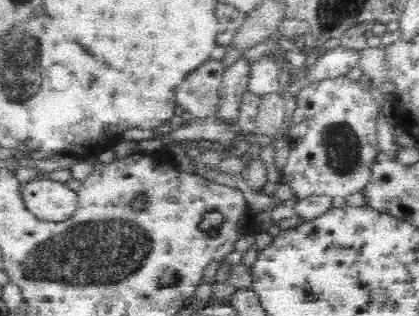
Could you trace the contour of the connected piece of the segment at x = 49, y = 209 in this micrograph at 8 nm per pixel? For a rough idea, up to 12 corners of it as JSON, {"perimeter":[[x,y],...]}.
{"perimeter":[[46,176],[22,183],[26,209],[41,221],[64,222],[77,192]]}

